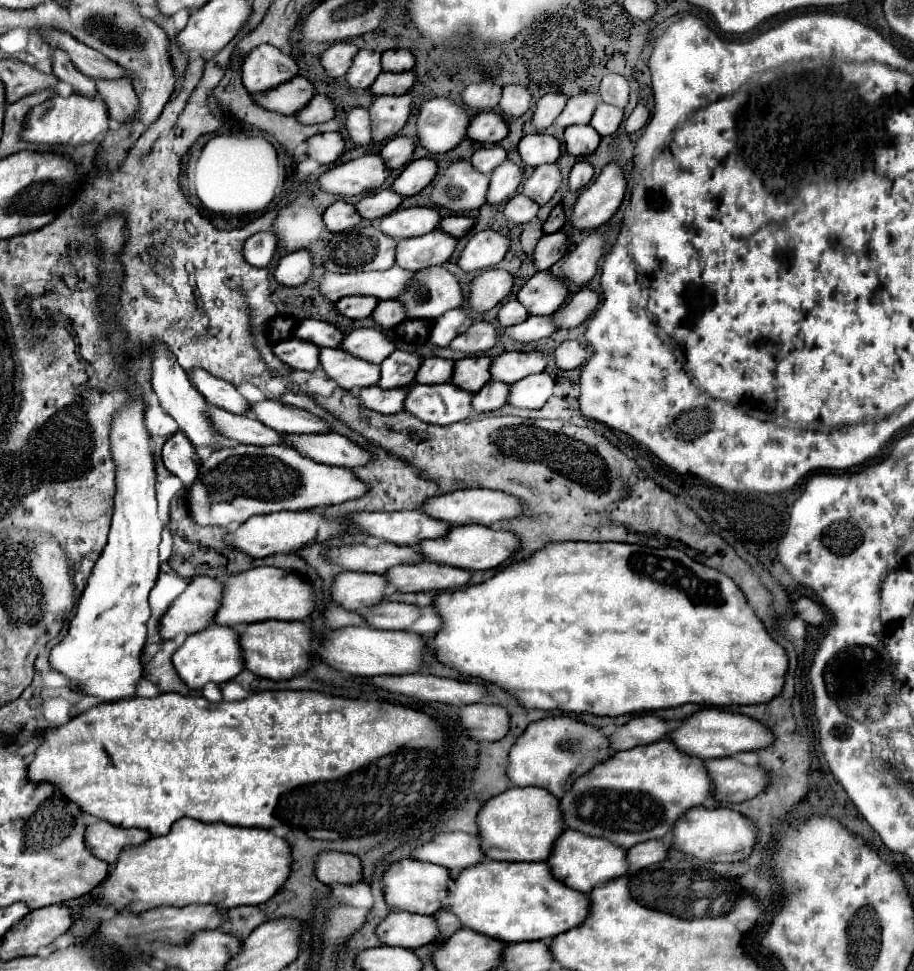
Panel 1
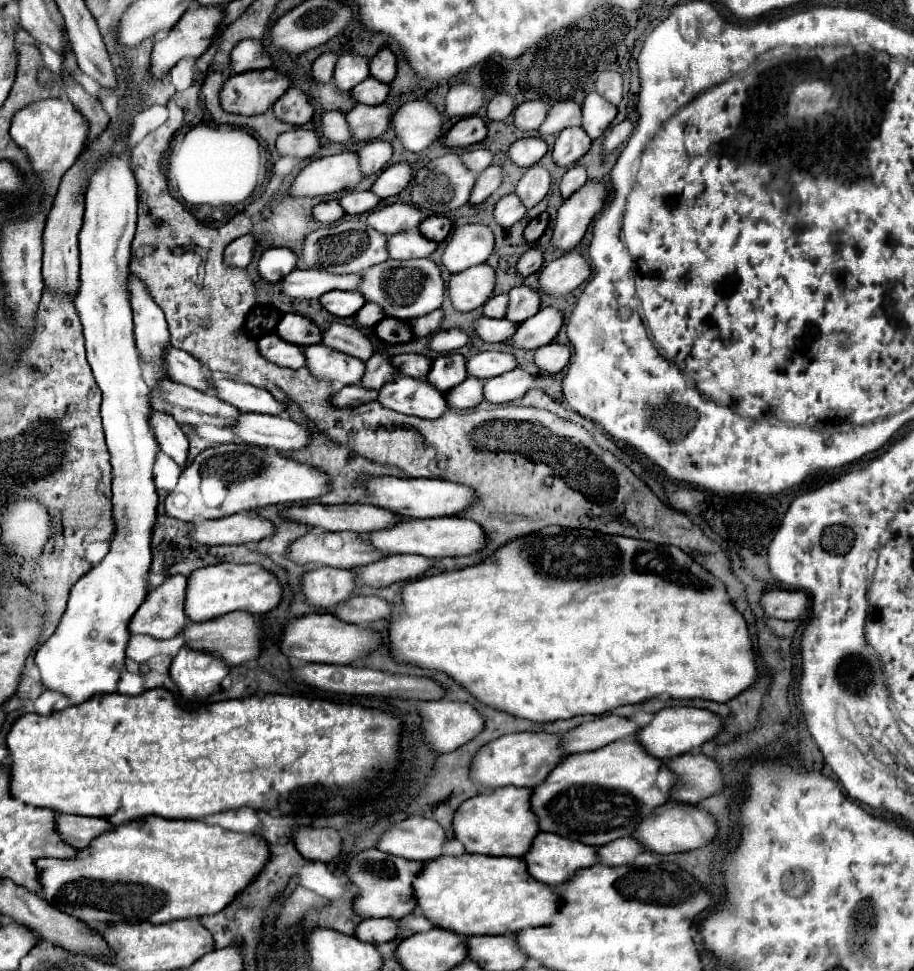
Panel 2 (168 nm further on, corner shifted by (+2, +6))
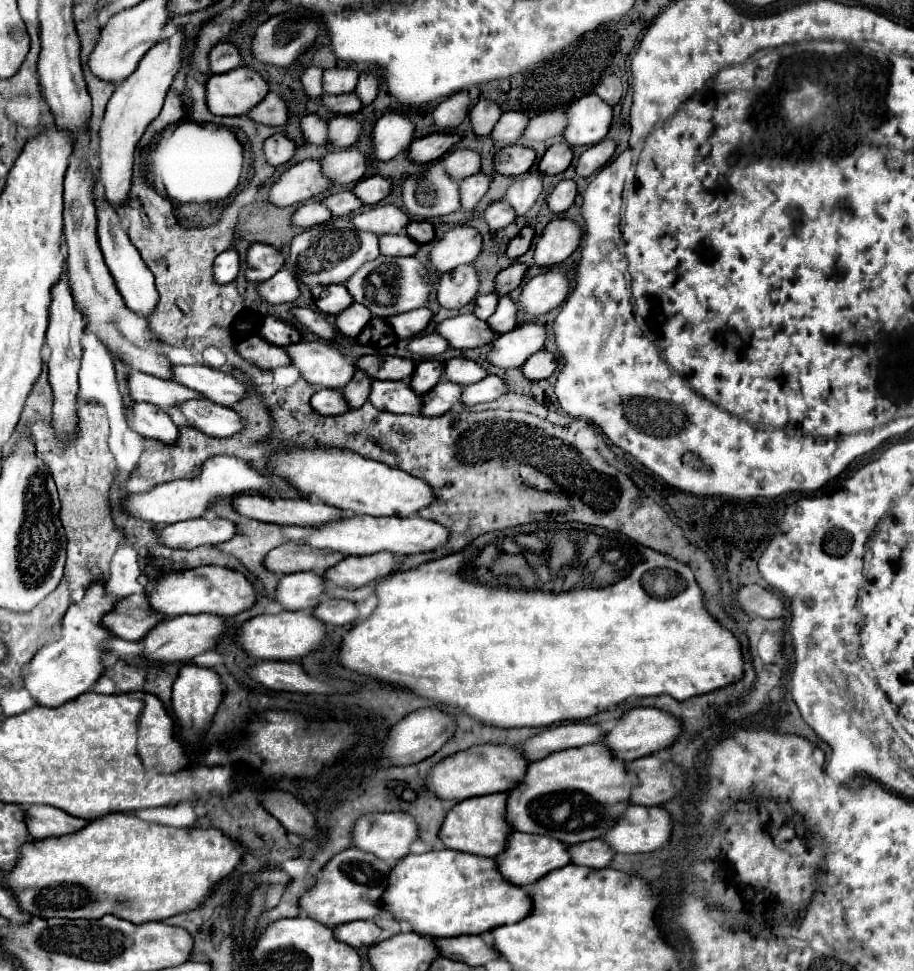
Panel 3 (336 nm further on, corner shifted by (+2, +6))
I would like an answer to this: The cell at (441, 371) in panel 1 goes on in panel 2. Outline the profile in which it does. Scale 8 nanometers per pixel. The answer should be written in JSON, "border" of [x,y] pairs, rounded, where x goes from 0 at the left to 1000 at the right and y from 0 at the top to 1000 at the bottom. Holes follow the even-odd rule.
{"border":[[[433,366],[433,368],[429,368],[429,376],[440,386],[446,386],[446,388],[462,388],[464,390],[470,374],[473,372],[464,366]]]}

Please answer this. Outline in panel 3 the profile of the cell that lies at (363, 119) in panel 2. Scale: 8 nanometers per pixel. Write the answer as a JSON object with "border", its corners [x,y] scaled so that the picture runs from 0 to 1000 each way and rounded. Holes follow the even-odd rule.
{"border":[[[368,118],[359,127],[359,145],[365,151],[381,153],[383,149],[387,149],[392,145],[394,133],[396,133],[396,129],[389,123],[385,123],[381,118]]]}

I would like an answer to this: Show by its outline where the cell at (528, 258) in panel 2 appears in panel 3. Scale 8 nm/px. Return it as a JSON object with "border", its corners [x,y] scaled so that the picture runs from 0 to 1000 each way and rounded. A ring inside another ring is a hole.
{"border":[[[560,271],[551,279],[547,279],[543,285],[543,304],[549,306],[549,304],[556,304],[558,300],[562,300],[571,289],[573,279],[575,279],[575,275],[571,271]]]}

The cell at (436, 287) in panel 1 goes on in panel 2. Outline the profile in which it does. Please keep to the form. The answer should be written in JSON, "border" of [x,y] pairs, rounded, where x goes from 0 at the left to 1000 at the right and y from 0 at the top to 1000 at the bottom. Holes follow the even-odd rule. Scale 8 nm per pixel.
{"border":[[[425,267],[416,273],[400,277],[394,302],[400,306],[400,310],[411,310],[422,320],[422,324],[446,331],[451,326],[462,326],[479,318],[486,310],[488,296],[481,277],[473,267],[446,267],[446,269]]]}

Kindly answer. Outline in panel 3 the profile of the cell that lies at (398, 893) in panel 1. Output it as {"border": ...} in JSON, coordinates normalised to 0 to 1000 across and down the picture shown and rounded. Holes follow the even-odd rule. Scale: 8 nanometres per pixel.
{"border":[[[389,872],[376,874],[354,895],[348,899],[348,907],[344,913],[339,913],[326,928],[328,940],[335,944],[341,944],[344,949],[350,949],[352,953],[359,953],[361,957],[374,951],[392,949],[392,946],[407,946],[418,938],[416,930],[411,930],[422,905],[425,897],[431,893],[431,887],[418,887],[409,883],[407,878],[398,878]]]}

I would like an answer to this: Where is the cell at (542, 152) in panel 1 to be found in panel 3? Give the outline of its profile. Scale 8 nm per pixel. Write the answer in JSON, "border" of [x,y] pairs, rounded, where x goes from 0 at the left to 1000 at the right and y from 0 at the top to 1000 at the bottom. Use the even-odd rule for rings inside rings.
{"border":[[[556,149],[543,156],[540,160],[540,174],[554,182],[567,182],[575,178],[586,164],[586,158],[571,149]]]}

